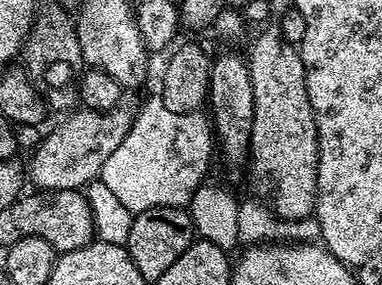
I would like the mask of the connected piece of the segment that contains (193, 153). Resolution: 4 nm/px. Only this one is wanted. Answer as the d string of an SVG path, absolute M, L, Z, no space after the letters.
M153 99L148 101L144 106L141 107L140 113L138 112L132 118L132 126L130 131L126 135L126 139L122 139L122 143L118 143L118 148L115 149L114 155L110 155L110 159L106 159L106 163L102 163L100 168L99 180L105 184L106 187L110 187L112 194L115 194L115 198L123 204L124 207L128 208L129 211L135 215L146 211L147 209L161 209L162 207L174 207L175 209L187 206L195 191L202 182L205 180L204 177L208 173L208 160L212 157L212 149L214 153L214 129L210 124L207 116L203 117L203 112L197 111L194 113L175 114L171 111L166 111L166 107L161 105L159 100Z

